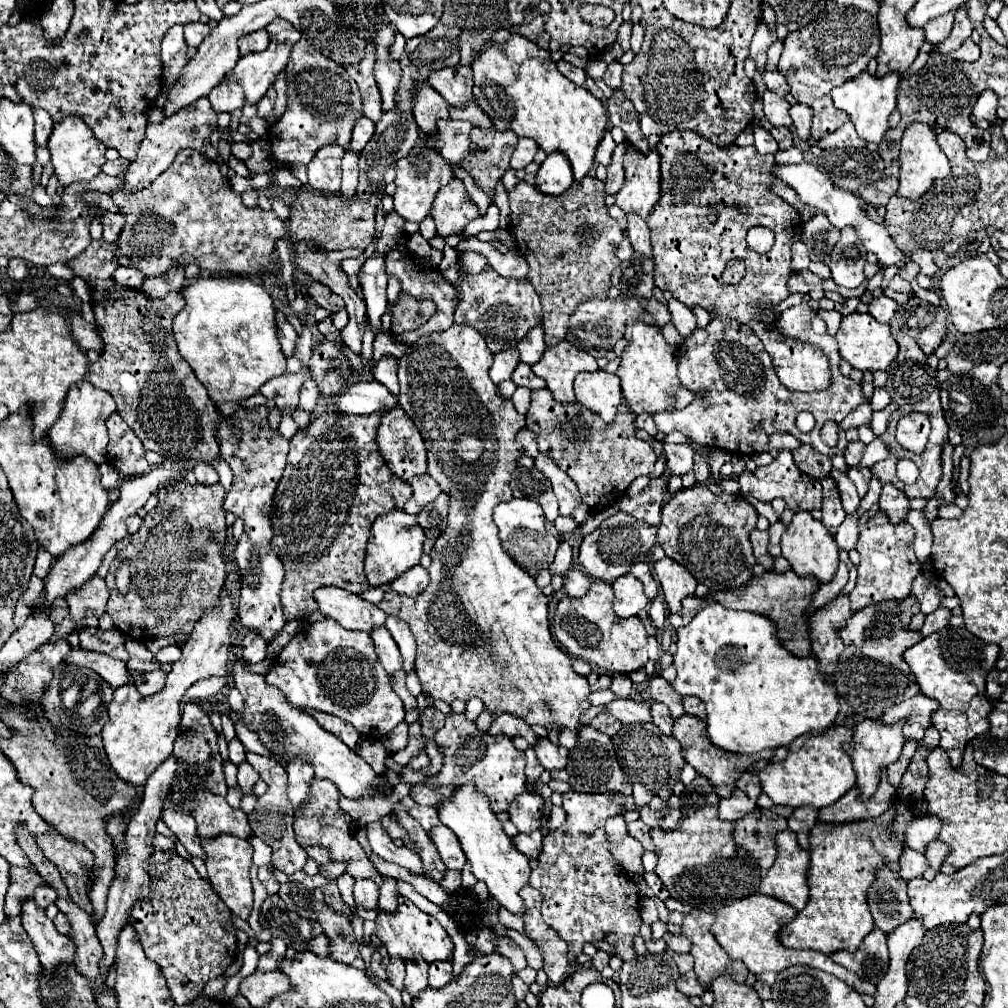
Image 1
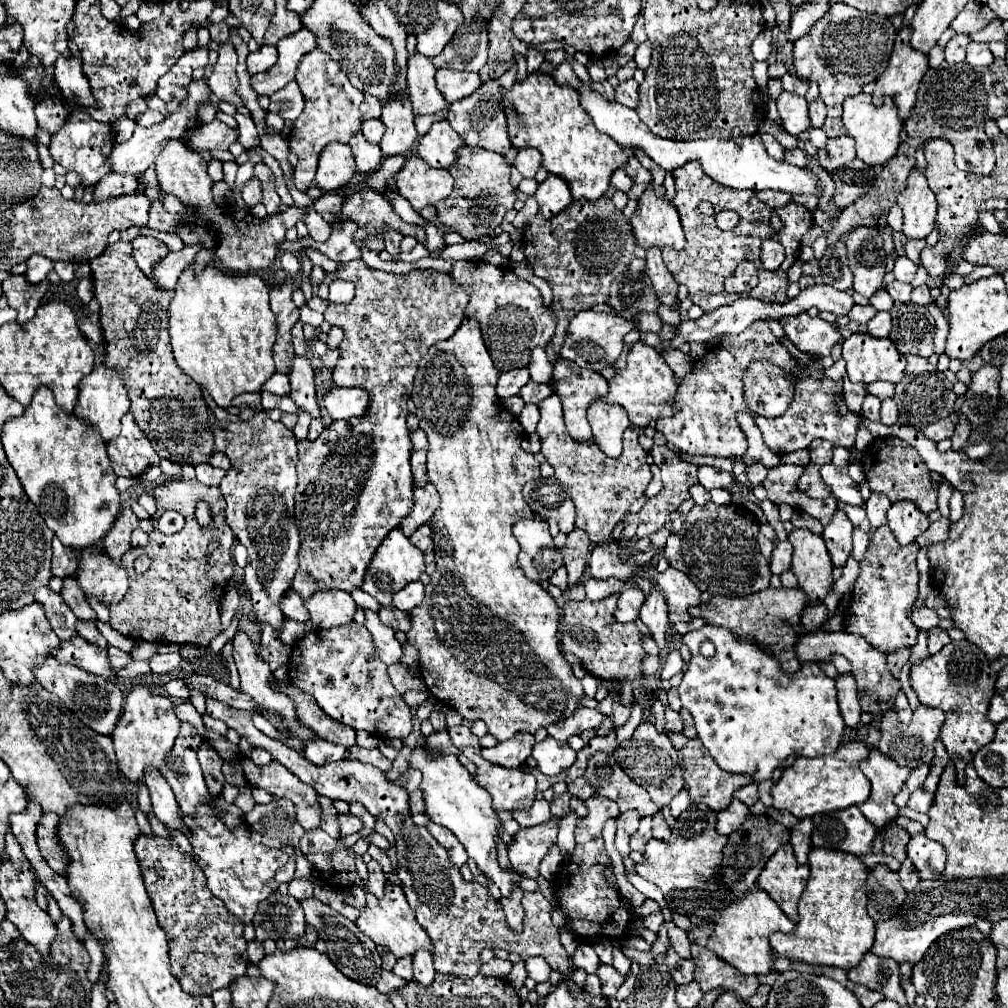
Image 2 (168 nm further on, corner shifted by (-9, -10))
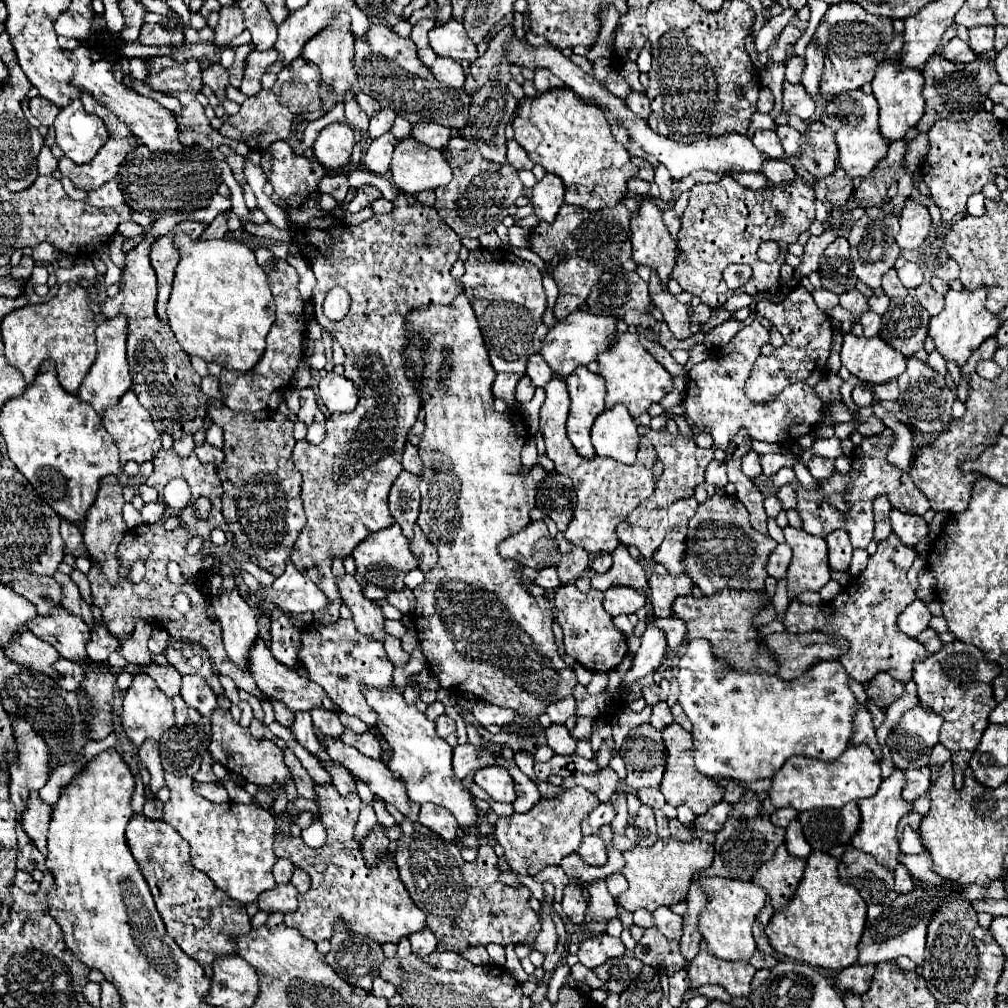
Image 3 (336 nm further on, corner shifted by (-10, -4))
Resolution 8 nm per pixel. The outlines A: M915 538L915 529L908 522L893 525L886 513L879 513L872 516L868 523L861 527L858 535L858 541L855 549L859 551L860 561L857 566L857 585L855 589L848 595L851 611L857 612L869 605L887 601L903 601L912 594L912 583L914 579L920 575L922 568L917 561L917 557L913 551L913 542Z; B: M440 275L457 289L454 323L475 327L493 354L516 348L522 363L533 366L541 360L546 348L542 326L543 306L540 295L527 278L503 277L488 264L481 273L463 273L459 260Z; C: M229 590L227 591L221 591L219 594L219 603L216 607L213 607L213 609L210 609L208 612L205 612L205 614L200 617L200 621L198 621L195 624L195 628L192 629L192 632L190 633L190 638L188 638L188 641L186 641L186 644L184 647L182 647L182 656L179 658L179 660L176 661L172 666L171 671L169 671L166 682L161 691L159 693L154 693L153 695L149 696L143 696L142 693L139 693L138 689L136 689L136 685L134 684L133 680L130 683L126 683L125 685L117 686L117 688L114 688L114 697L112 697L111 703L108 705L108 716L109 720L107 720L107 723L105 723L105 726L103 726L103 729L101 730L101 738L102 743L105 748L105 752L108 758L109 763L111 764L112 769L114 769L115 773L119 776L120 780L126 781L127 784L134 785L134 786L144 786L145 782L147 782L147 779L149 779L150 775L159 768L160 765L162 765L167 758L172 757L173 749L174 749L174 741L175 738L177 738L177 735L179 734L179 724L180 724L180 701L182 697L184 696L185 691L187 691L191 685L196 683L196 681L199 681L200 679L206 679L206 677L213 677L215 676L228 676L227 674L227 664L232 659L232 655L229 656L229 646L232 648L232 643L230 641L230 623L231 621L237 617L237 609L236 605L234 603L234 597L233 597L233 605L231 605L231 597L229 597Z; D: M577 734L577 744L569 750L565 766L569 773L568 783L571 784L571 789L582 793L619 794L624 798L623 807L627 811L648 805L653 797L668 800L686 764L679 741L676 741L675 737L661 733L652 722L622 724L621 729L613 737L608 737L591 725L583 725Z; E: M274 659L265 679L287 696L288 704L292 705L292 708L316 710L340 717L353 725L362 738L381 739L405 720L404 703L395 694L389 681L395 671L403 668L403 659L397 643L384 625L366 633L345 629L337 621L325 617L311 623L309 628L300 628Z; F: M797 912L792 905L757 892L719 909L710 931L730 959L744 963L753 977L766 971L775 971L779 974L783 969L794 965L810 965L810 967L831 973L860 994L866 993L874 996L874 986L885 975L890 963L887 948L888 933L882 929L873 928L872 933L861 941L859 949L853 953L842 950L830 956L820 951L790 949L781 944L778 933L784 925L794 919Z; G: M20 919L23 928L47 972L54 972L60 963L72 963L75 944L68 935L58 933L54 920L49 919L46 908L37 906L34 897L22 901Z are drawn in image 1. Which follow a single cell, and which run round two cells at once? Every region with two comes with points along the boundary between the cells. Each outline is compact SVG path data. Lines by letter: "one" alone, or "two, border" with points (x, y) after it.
A: one
B: two, border (541, 324), (539, 323), (533, 327), (516, 347)
C: one
D: two, border (612, 737), (611, 742), (616, 760), (631, 783), (632, 796), (637, 807)
E: two, border (370, 633), (369, 636), (374, 645), (376, 657), (382, 668), (390, 675)
F: two, border (829, 956), (861, 979), (874, 985)
G: one

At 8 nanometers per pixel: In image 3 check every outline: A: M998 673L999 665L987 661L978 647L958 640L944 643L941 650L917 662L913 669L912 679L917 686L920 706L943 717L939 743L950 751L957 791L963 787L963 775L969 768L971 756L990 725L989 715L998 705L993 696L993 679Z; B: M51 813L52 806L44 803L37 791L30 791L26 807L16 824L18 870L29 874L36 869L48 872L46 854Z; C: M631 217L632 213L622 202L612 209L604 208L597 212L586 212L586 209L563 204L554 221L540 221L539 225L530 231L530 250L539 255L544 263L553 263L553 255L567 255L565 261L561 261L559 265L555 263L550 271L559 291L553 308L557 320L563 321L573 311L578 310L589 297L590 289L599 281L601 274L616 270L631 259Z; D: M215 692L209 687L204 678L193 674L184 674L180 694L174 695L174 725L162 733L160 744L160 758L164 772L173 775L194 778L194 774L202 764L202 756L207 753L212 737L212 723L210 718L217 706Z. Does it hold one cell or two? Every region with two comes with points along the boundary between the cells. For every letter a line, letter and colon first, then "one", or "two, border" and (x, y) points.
A: one
B: two, border (19, 820), (26, 836), (45, 855)
C: one
D: two, border (180, 693), (180, 696), (190, 706), (209, 718)

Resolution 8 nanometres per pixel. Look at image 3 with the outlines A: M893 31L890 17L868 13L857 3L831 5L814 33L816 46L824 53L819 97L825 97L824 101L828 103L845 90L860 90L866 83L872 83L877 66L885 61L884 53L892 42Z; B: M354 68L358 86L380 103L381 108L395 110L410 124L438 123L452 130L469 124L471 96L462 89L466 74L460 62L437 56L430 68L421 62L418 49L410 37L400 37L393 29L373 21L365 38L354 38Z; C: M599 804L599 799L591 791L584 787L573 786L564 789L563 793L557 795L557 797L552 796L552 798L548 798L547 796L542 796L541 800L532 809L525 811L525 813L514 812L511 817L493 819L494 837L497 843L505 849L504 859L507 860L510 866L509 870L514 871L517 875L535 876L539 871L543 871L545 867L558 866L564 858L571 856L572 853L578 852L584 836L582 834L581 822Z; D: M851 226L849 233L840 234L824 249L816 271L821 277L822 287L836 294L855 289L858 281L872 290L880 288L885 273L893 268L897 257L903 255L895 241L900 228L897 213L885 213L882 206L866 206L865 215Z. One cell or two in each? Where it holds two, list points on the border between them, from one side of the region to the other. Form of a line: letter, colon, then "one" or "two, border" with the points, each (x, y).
A: one
B: two, border (430, 68), (432, 74), (439, 80), (461, 88)
C: one
D: two, border (846, 235), (845, 238), (849, 244), (852, 273), (858, 280)

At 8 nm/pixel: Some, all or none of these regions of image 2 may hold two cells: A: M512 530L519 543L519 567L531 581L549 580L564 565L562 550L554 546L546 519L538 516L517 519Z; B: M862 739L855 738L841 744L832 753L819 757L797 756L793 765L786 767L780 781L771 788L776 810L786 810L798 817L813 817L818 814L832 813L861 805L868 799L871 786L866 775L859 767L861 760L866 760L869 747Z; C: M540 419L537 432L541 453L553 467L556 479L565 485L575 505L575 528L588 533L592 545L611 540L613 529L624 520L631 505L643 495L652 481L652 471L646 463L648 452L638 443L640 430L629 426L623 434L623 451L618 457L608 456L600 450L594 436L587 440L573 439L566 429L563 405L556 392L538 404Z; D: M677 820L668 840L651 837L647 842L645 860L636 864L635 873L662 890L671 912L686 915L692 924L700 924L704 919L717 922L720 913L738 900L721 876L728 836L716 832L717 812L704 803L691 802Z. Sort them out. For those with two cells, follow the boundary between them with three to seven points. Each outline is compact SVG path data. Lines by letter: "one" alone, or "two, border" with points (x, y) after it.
A: one
B: one
C: one
D: one

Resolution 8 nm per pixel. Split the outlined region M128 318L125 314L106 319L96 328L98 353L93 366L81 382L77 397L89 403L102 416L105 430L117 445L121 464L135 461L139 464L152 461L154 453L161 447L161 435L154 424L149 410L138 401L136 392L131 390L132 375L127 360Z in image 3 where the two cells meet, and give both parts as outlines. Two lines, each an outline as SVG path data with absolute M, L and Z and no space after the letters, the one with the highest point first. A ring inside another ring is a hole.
M125 314L106 319L96 328L96 345L98 353L93 366L81 382L77 397L84 403L89 403L102 416L105 410L116 405L121 396L131 390L132 375L127 360L128 318Z
M132 390L123 394L116 405L105 410L102 420L105 430L109 432L117 445L122 465L128 461L135 461L139 464L152 461L154 453L162 449L160 431L157 430L150 411L141 405L136 392Z

